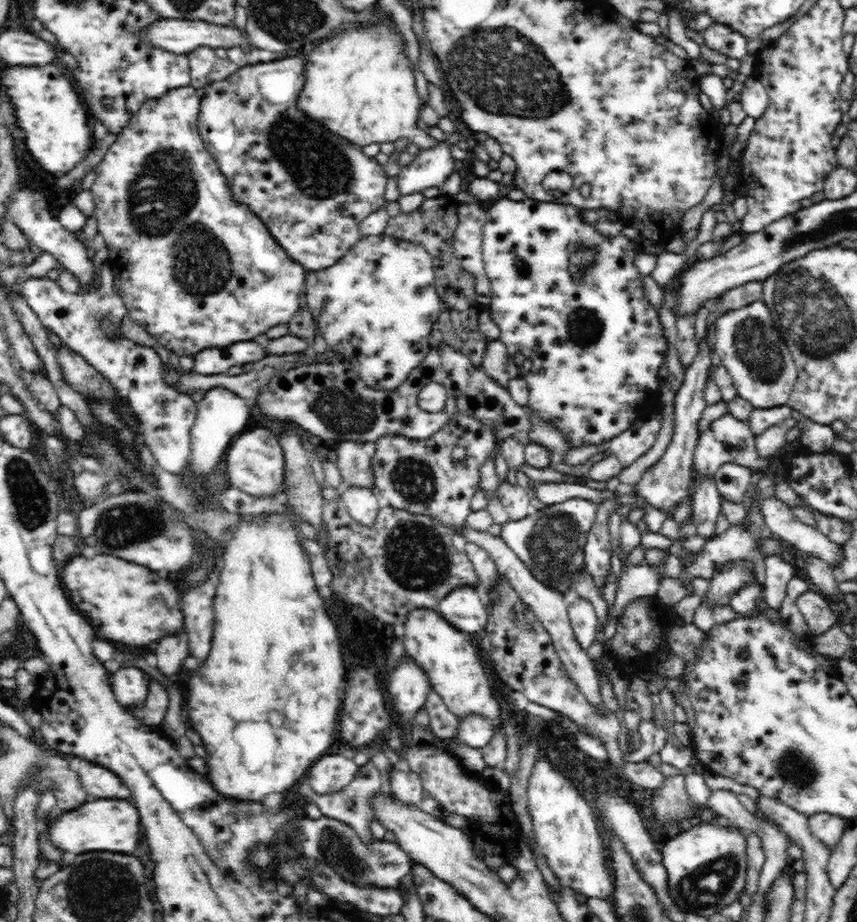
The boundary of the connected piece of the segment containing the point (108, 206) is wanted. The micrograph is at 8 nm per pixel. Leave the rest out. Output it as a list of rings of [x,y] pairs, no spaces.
[[[190,85],[167,91],[160,98],[150,99],[141,104],[140,110],[132,115],[128,124],[118,133],[117,139],[110,145],[102,162],[95,168],[96,179],[91,186],[95,203],[97,227],[102,234],[109,252],[109,264],[116,278],[120,280],[120,288],[126,312],[132,320],[146,332],[150,333],[162,346],[179,357],[194,356],[205,348],[223,347],[235,342],[260,339],[278,324],[288,323],[300,307],[300,290],[305,286],[308,270],[300,263],[289,258],[288,253],[272,238],[264,222],[252,214],[248,207],[233,200],[228,183],[216,164],[214,157],[207,151],[198,130],[197,116],[200,112],[201,96]]]

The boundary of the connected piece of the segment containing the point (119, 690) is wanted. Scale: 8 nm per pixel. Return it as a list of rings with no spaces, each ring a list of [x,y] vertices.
[[[136,666],[120,668],[112,675],[112,690],[124,707],[139,707],[146,700],[151,678]]]

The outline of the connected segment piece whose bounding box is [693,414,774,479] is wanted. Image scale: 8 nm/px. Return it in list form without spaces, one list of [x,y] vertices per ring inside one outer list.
[[[730,414],[714,420],[708,430],[699,434],[699,440],[695,448],[693,468],[696,469],[698,477],[704,477],[704,479],[713,478],[715,473],[724,466],[724,464],[730,463],[746,467],[750,469],[752,473],[766,474],[766,472],[770,472],[770,470],[774,468],[774,458],[772,456],[768,458],[759,456],[755,438],[746,421],[737,420]]]

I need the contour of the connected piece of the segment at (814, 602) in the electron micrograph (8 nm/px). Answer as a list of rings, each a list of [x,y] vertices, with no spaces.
[[[805,591],[797,597],[795,604],[812,635],[824,634],[838,622],[838,615],[830,609],[830,602],[822,594]]]

